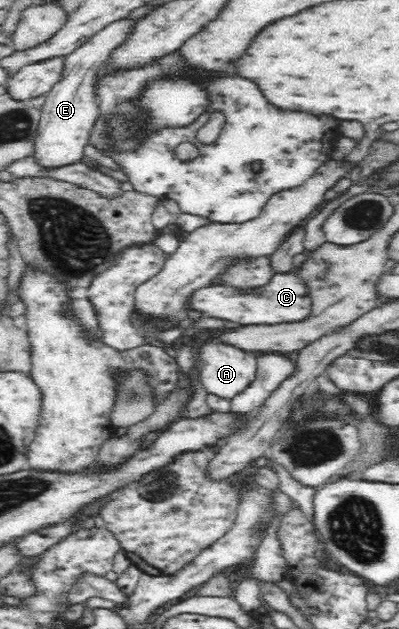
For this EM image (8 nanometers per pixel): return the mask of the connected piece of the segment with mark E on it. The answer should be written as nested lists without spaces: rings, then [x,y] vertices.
[[[119,19],[102,28],[87,42],[84,42],[71,54],[65,55],[62,80],[44,94],[45,104],[41,108],[37,134],[33,138],[33,150],[30,158],[41,168],[59,168],[79,162],[83,158],[83,149],[89,145],[91,130],[100,116],[95,92],[95,75],[109,53],[126,37],[135,20]]]

